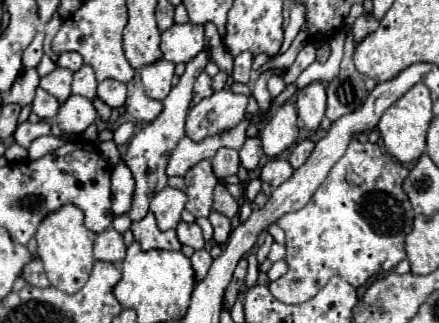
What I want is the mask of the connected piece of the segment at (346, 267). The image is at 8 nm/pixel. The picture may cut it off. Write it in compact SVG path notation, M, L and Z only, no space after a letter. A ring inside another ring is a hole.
M351 139L345 155L333 165L327 179L319 185L311 201L303 209L287 213L277 221L287 237L285 261L289 265L289 271L277 281L269 283L271 295L281 303L301 305L313 299L317 291L335 275L347 279L357 289L365 285L371 277L395 269L397 263L405 259L405 235L413 227L413 209L401 189L405 175L409 175L409 169L389 159L379 145L369 141L359 143L357 139Z

